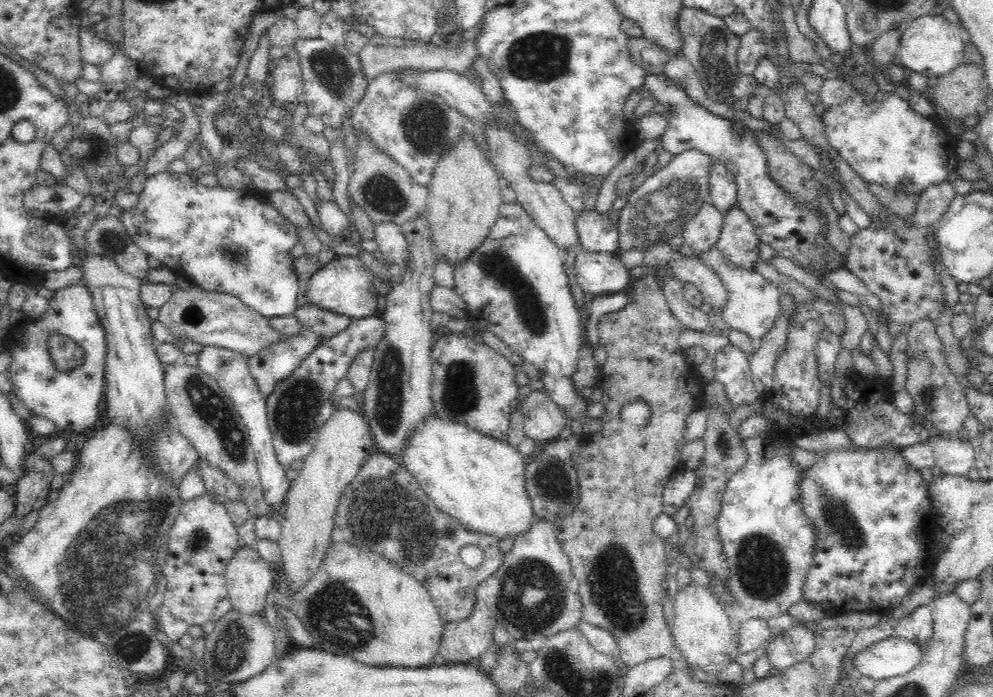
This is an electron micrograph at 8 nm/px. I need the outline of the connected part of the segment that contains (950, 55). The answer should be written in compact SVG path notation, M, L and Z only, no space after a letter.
M941 14L918 16L902 29L901 46L897 52L899 64L909 72L918 72L928 77L937 78L948 74L963 63L963 46L968 38L968 33L960 24L949 22Z

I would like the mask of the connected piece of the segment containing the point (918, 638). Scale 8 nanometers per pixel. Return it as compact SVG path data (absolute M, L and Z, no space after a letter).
M929 605L919 606L893 625L895 636L924 645L933 633L932 609Z

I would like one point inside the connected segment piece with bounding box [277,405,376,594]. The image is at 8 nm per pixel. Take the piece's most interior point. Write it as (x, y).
(345, 441)

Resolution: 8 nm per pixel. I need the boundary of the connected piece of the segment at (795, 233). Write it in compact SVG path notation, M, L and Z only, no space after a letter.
M647 72L645 88L652 92L656 103L668 104L674 110L664 114L667 129L661 134L663 150L675 157L680 152L694 149L712 159L708 168L709 201L723 215L732 202L737 202L742 212L748 215L759 240L769 244L778 255L788 258L798 267L812 266L827 273L829 270L820 257L822 247L816 242L820 238L818 215L806 205L794 205L788 194L768 177L764 151L758 147L743 121L736 117L725 119L694 104L686 92L666 79L664 73Z

